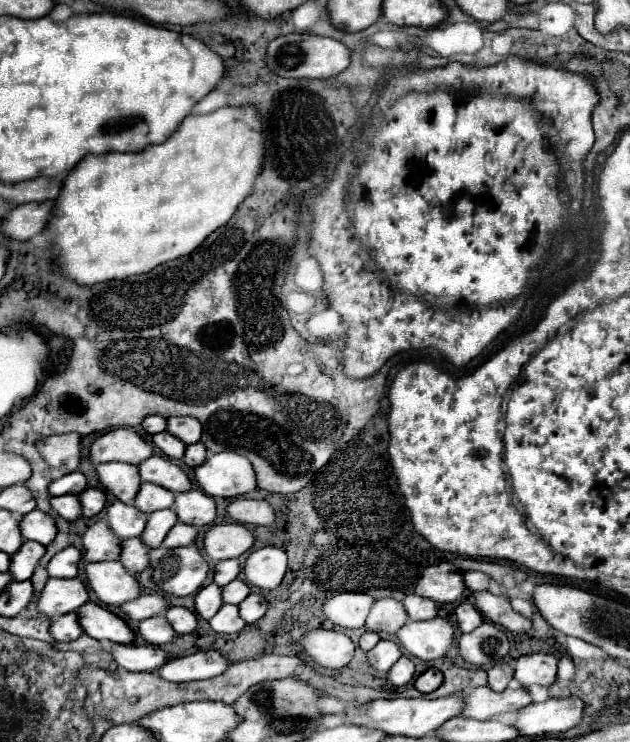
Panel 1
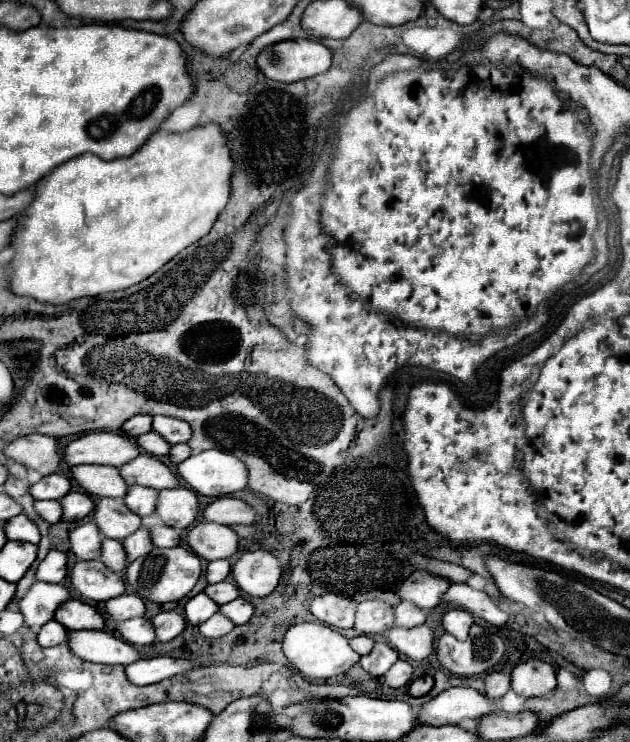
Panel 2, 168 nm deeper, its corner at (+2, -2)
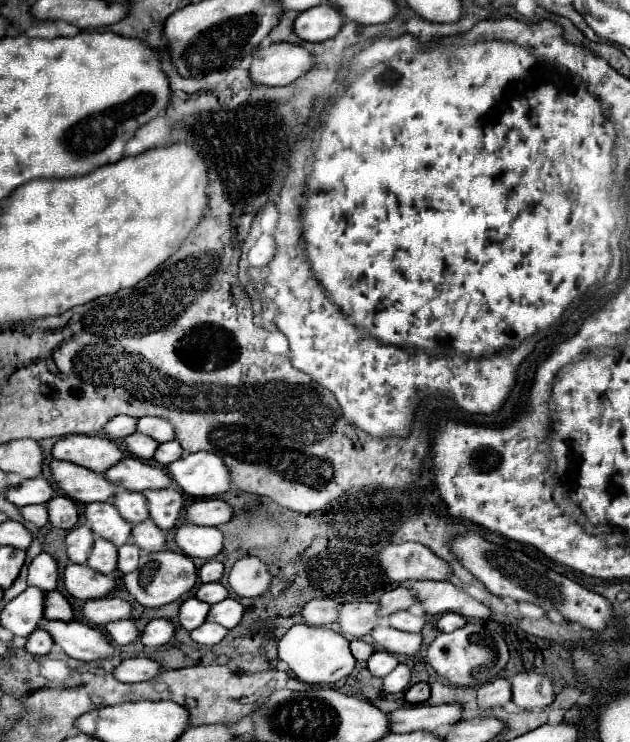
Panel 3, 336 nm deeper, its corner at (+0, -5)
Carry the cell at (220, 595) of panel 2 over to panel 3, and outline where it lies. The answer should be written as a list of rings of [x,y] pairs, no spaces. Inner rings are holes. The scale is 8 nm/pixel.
[[[202,583],[194,597],[204,601],[204,603],[214,605],[214,603],[218,603],[218,601],[228,597],[228,589],[224,585],[220,585],[220,583]]]

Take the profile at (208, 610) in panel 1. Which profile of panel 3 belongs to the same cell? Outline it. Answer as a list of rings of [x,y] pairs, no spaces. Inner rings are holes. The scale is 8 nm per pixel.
[[[186,599],[180,605],[180,613],[178,613],[178,621],[186,631],[192,631],[194,627],[200,627],[206,621],[206,615],[210,611],[210,605],[202,603],[200,599]]]

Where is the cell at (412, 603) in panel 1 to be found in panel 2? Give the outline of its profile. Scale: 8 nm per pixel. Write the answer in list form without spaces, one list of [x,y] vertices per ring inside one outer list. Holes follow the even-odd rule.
[[[402,600],[402,602],[394,608],[394,614],[396,614],[396,626],[414,628],[414,626],[420,626],[420,624],[426,622],[424,610],[420,610],[416,604],[412,604],[412,602],[408,602],[408,600]]]

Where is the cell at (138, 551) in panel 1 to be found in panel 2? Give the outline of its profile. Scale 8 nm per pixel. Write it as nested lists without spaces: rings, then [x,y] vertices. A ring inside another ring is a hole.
[[[102,540],[102,562],[112,568],[114,572],[124,572],[128,566],[128,556],[120,540]]]

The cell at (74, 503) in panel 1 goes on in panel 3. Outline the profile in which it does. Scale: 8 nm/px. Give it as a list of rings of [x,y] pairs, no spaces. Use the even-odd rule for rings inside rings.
[[[26,505],[26,507],[20,507],[20,515],[24,517],[24,521],[34,523],[36,527],[44,527],[48,523],[48,515],[46,515],[46,507],[44,505]]]

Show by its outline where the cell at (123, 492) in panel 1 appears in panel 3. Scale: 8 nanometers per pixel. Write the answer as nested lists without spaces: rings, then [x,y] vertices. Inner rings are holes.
[[[52,459],[50,471],[54,483],[66,493],[66,497],[74,499],[76,503],[92,503],[92,499],[108,501],[110,495],[114,495],[114,491],[118,489],[102,473],[92,473],[90,469],[84,469],[70,461]],[[78,499],[90,499],[90,501],[78,501]]]

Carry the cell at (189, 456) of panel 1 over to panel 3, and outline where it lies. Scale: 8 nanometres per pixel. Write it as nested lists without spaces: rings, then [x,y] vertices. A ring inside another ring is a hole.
[[[168,441],[158,445],[154,459],[180,459],[182,457],[182,447],[178,441]]]

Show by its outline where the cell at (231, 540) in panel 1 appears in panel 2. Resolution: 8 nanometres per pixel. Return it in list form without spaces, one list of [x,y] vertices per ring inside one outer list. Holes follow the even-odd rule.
[[[200,522],[186,536],[190,548],[204,560],[230,558],[238,552],[238,534],[230,526]]]

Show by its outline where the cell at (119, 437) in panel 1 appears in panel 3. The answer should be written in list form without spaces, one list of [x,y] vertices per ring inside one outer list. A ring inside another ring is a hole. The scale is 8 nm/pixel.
[[[68,435],[54,443],[52,457],[72,461],[90,471],[104,473],[108,467],[122,459],[122,451],[108,437],[98,435]]]

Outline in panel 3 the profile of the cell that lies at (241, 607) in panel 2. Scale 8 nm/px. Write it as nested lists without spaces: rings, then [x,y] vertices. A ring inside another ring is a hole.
[[[228,597],[228,599],[224,599],[224,601],[220,601],[220,603],[214,603],[214,605],[210,607],[210,611],[208,611],[208,621],[210,621],[210,623],[218,623],[218,625],[222,625],[222,627],[226,627],[226,629],[232,629],[232,627],[236,627],[238,621],[242,619],[242,613],[244,613],[244,607],[242,607],[236,599]]]

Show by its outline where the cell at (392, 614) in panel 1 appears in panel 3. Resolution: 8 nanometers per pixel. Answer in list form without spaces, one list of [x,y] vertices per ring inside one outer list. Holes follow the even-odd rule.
[[[344,603],[338,611],[338,625],[342,633],[356,639],[368,635],[378,625],[374,611],[378,611],[376,603]]]

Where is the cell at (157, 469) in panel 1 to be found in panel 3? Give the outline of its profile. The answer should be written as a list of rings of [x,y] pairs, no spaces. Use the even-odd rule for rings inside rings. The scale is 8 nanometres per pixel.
[[[124,457],[112,465],[104,477],[128,491],[146,491],[146,489],[164,489],[170,485],[170,477],[154,465],[144,463],[136,457]]]

